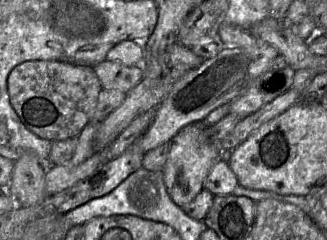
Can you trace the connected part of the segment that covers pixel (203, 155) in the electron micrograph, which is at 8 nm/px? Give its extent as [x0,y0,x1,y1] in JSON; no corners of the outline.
[162,122,221,207]

